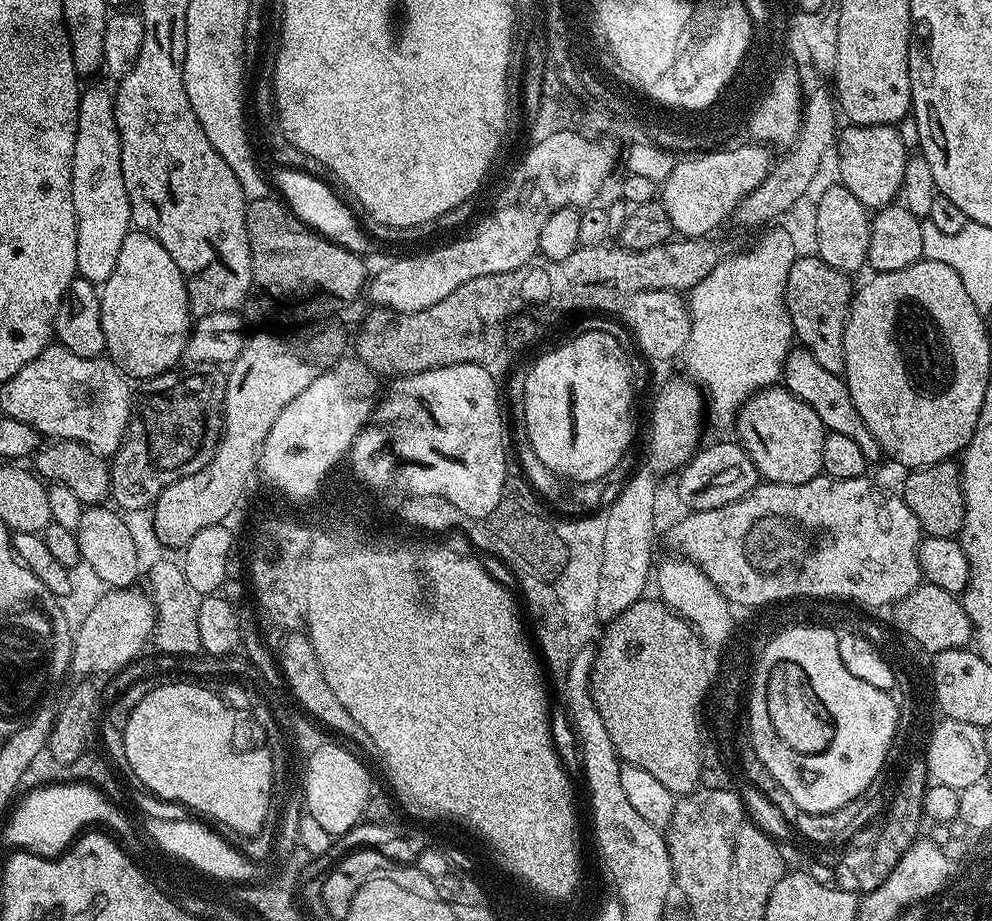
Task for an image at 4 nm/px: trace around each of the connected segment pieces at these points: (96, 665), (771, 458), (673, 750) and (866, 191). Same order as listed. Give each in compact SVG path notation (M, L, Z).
M133 586L130 588L113 588L111 590L105 591L105 596L101 598L100 601L97 602L96 605L93 606L92 609L89 610L88 613L84 616L84 621L79 625L78 623L74 628L74 635L72 637L72 654L67 657L66 664L70 669L72 668L72 672L77 677L75 678L77 681L84 682L89 678L96 678L92 676L101 676L101 678L107 678L112 675L112 673L117 672L118 670L122 670L126 665L131 662L131 660L137 659L145 651L144 643L151 641L153 639L154 633L156 631L156 608L152 604L151 595L147 591L139 592L139 587Z
M783 386L762 388L752 393L734 425L735 439L744 447L761 477L770 484L805 484L821 475L825 435L822 418L818 418L802 398L790 394Z
M641 598L634 602L622 614L607 621L604 637L595 645L596 657L590 674L588 688L594 698L594 706L598 706L598 714L606 725L606 734L610 734L610 742L614 742L616 755L625 764L642 766L679 798L696 791L701 778L696 775L697 740L694 709L700 700L701 692L707 677L700 645L693 639L688 630L688 621L672 611L659 598Z
M854 124L845 127L845 129L845 132L843 129L838 136L838 150L840 148L839 183L844 184L846 190L850 190L850 194L854 194L854 198L858 198L858 202L862 202L864 207L869 210L879 210L888 207L901 195L904 165L910 157L900 137L899 127L891 124L879 124L878 126Z

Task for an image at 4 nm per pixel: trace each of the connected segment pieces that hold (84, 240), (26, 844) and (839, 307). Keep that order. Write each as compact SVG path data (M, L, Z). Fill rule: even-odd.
M85 87L78 106L78 134L74 138L72 197L76 215L76 275L102 286L114 274L122 242L133 227L130 198L122 178L122 146L114 118L114 96L104 88Z
M89 783L46 784L33 788L24 797L26 798L21 804L19 801L11 809L7 817L9 820L4 824L4 840L9 844L9 849L55 858L66 852L73 841L89 826L103 826L117 837L128 832L128 820L119 812L121 809Z
M815 254L797 255L794 266L786 278L784 301L790 314L790 322L799 347L814 354L814 359L825 370L843 373L844 344L842 337L848 322L850 305L849 277Z

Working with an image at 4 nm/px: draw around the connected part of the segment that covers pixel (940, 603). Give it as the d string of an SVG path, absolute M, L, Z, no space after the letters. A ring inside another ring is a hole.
M921 582L906 598L902 598L891 609L895 627L904 636L909 636L928 654L942 650L968 648L973 643L972 623L966 614L959 595L952 595L941 587Z

